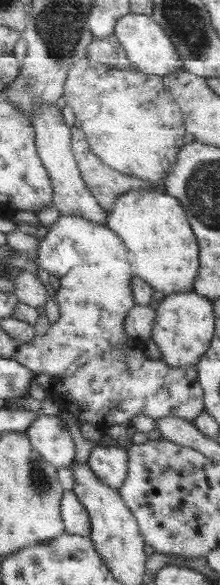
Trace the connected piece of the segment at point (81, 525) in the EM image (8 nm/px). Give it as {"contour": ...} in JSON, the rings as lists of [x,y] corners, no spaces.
{"contour":[[[67,490],[62,500],[62,517],[66,523],[66,532],[79,536],[92,535],[92,522],[86,506],[75,495],[74,491]]]}

